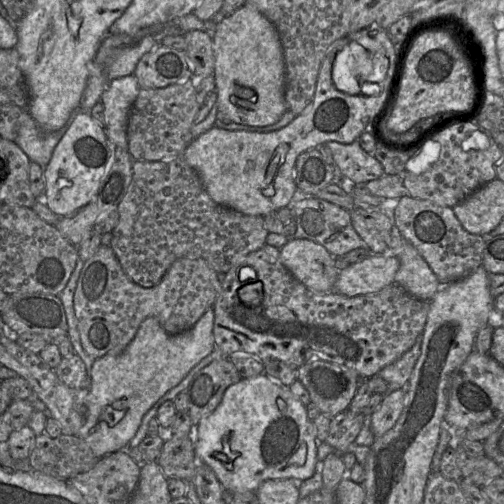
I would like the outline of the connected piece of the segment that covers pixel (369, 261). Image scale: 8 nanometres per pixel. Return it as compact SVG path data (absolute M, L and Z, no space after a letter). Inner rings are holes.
M371 254L365 260L340 270L334 291L355 297L381 291L395 283L400 260L393 254Z

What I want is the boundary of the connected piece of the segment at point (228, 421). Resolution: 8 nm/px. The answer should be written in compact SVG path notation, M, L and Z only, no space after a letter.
M264 373L243 378L229 386L216 409L197 424L196 457L215 473L223 489L235 492L256 491L265 480L306 480L315 473L317 445L315 428L304 406L289 390L289 386L270 379Z

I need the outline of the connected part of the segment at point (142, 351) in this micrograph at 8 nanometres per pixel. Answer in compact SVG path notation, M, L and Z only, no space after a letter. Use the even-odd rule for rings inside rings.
M213 308L191 328L175 335L167 333L155 317L147 317L125 349L95 359L87 416L76 436L83 439L99 459L126 447L148 410L215 349L213 325Z

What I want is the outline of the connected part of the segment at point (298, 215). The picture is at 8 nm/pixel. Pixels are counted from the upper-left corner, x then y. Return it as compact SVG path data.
M300 191L295 192L289 202L293 217L297 223L297 229L293 237L269 233L266 244L278 249L282 248L290 239L309 239L325 247L334 257L343 257L348 252L357 248L366 247L365 241L360 237L352 224L351 212L329 201L315 196L305 196Z

